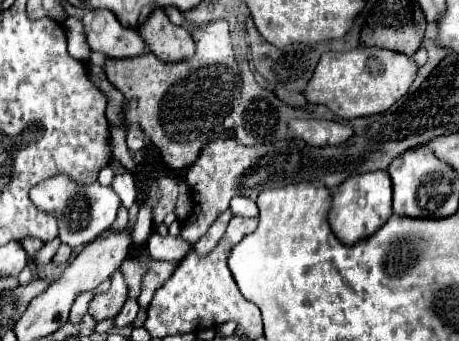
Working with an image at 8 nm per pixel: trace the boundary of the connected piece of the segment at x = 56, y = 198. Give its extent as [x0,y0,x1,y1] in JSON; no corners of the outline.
[31,176,121,248]

